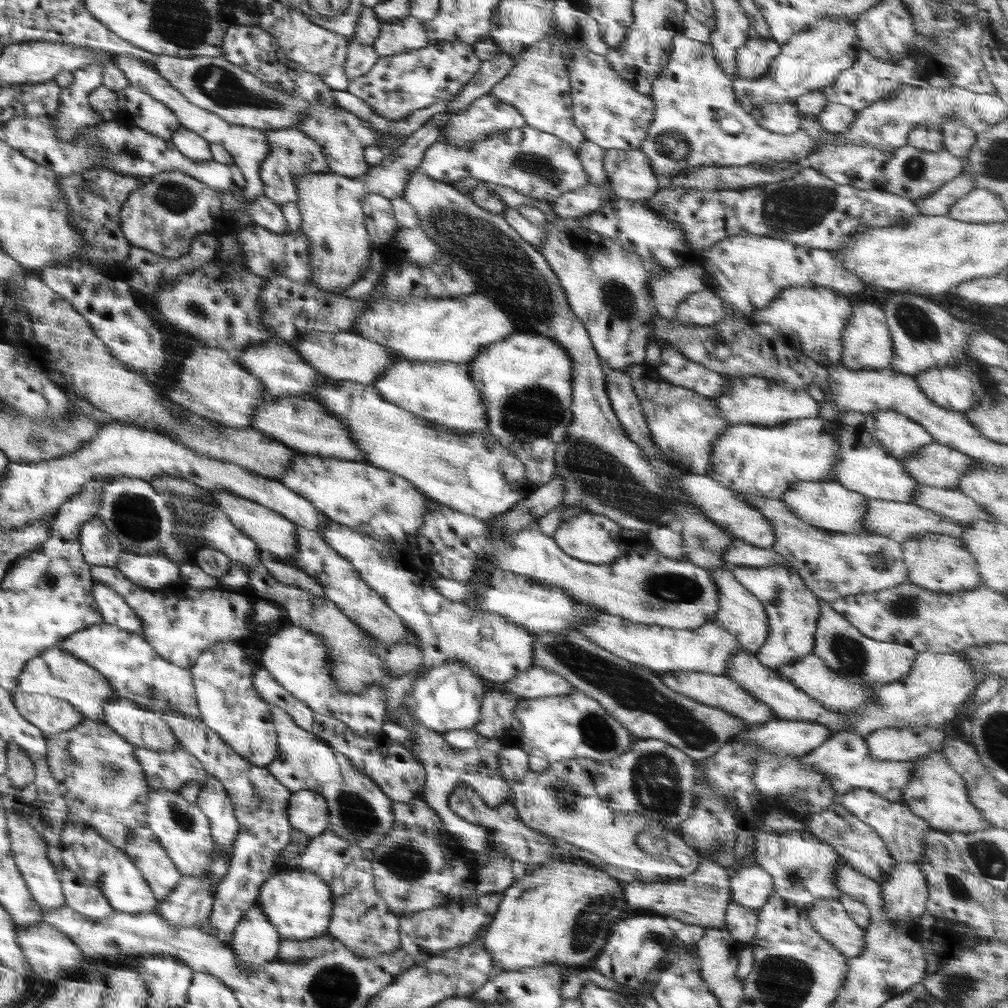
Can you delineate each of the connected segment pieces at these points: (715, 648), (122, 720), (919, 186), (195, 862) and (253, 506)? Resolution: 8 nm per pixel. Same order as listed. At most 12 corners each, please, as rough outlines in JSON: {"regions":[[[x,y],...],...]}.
{"regions":[[[603,613],[573,630],[659,675],[724,675],[742,647],[716,620],[678,630]],[[120,695],[103,724],[139,748],[171,752],[178,740],[157,713]],[[904,144],[884,165],[882,189],[926,198],[962,170],[944,148]],[[148,792],[147,827],[181,875],[206,879],[208,817],[179,792]],[[226,489],[217,508],[272,559],[294,562],[296,524]]]}

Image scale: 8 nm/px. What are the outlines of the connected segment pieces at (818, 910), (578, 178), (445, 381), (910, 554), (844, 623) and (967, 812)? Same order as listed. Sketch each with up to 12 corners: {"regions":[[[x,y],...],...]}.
{"regions":[[[839,900],[806,908],[812,927],[844,956],[866,941]],[[528,125],[466,148],[419,168],[550,202],[589,184],[568,142]],[[402,359],[372,385],[444,427],[488,428],[468,363]],[[961,539],[901,543],[908,582],[930,592],[982,586]],[[818,599],[812,652],[850,684],[886,685],[918,652],[880,642]],[[936,752],[917,766],[902,802],[932,829],[993,827],[965,781]]]}

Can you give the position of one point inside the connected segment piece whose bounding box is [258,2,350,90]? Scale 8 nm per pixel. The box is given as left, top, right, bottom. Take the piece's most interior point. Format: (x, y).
(323, 53)

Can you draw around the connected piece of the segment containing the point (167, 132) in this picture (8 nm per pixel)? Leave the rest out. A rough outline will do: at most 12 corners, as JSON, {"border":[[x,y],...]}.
{"border":[[129,84],[117,99],[124,126],[163,139],[181,127],[166,104]]}

